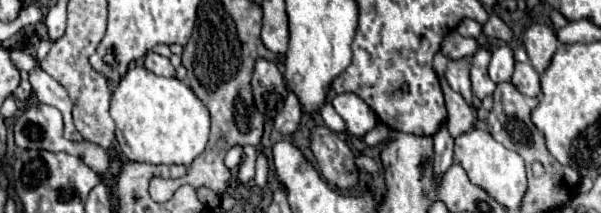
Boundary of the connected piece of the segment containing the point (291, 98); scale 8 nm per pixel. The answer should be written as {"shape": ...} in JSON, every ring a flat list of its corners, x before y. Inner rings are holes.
{"shape":[[290,92,290,94,284,98,282,108,280,108,280,110,276,112,276,116,274,116,274,128,276,128,280,134,294,134,294,132,298,130,300,118,302,118,302,110,300,110,298,98]]}

